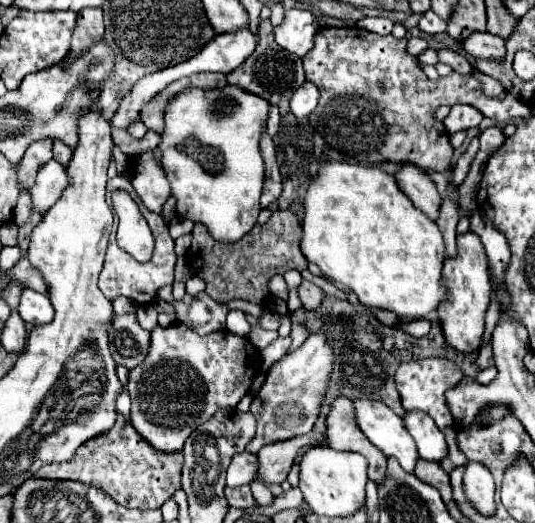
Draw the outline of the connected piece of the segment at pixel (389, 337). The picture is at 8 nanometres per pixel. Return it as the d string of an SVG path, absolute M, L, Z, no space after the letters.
M358 308L356 312L358 314L320 314L318 310L306 312L304 326L308 328L308 332L316 334L318 330L326 330L326 338L330 338L330 346L334 350L332 376L330 376L328 392L326 392L326 398L324 398L324 404L322 404L322 410L320 410L320 416L316 422L318 432L322 432L324 422L326 422L326 414L328 414L328 406L336 396L346 396L350 400L354 400L354 398L382 400L398 416L404 416L404 408L400 404L400 396L394 386L394 372L402 362L426 358L426 356L442 356L442 358L454 360L466 376L474 378L478 374L478 368L474 366L476 352L474 354L458 354L452 346L446 346L440 324L438 324L438 328L434 328L432 338L412 338L402 328L392 328L392 326L378 322L378 318L370 316L364 308Z

